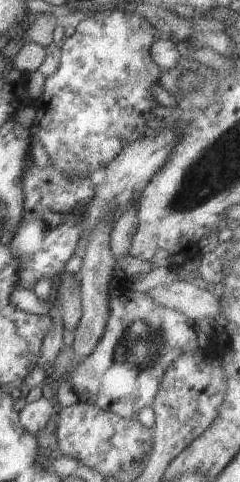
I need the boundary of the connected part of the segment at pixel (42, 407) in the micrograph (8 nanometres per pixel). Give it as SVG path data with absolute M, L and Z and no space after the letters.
M41 397L24 405L18 413L18 422L27 433L36 437L39 431L50 428L51 419L56 409L54 400L46 400Z

